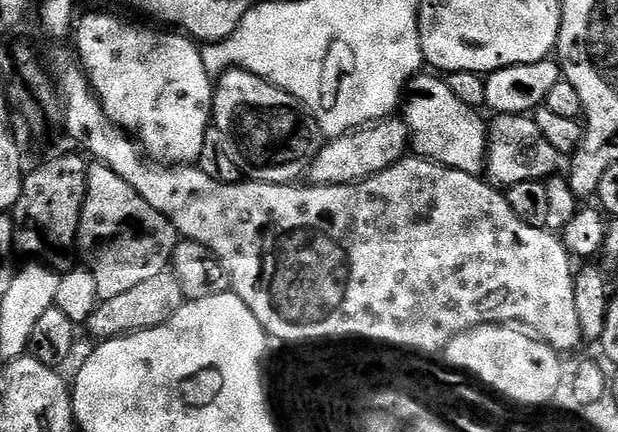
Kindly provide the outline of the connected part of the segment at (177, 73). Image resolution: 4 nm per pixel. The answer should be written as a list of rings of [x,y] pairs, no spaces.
[[[92,12],[89,14],[89,16],[82,17],[81,20],[79,17],[78,23],[75,25],[74,37],[76,36],[76,48],[74,47],[74,52],[80,61],[80,67],[83,68],[84,72],[88,75],[88,80],[90,83],[92,83],[92,89],[96,91],[96,97],[100,99],[100,105],[102,106],[102,110],[105,112],[105,114],[110,117],[113,122],[118,125],[119,128],[123,128],[125,132],[135,137],[140,147],[144,149],[145,153],[147,153],[147,155],[151,157],[151,159],[161,164],[167,164],[169,166],[188,166],[191,165],[193,162],[199,161],[200,155],[202,154],[202,142],[206,138],[206,134],[208,133],[208,129],[210,127],[210,121],[212,119],[212,94],[214,91],[214,80],[213,77],[210,75],[208,68],[204,64],[204,54],[203,51],[201,51],[201,49],[198,47],[197,41],[193,40],[192,37],[185,36],[176,30],[165,30],[163,27],[160,26],[152,27],[156,28],[143,28],[143,26],[140,24],[131,24],[130,21],[123,20],[123,18],[120,16],[111,16],[111,14],[108,12]]]

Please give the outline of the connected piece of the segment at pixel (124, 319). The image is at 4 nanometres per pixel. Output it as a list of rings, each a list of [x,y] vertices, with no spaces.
[[[171,270],[151,277],[123,294],[117,294],[109,300],[101,300],[96,312],[90,314],[86,331],[92,336],[97,336],[97,341],[112,340],[116,336],[129,336],[132,332],[150,330],[154,326],[162,326],[186,302],[181,283]]]

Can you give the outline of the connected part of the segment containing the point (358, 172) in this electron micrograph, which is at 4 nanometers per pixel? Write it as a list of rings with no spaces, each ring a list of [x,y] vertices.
[[[403,119],[377,120],[375,124],[365,124],[363,128],[357,128],[355,132],[348,132],[344,136],[334,136],[327,142],[321,143],[320,152],[312,160],[306,176],[311,183],[326,186],[356,184],[359,180],[370,178],[394,166],[399,160],[405,159],[409,148],[410,133]]]

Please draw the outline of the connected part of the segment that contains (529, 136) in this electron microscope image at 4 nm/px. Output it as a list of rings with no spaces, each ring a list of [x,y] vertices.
[[[497,115],[495,119],[488,128],[487,179],[496,186],[507,186],[527,180],[547,181],[548,177],[557,171],[556,163],[562,160],[562,156],[554,150],[554,146],[550,146],[550,142],[546,142],[535,119],[527,115]]]

